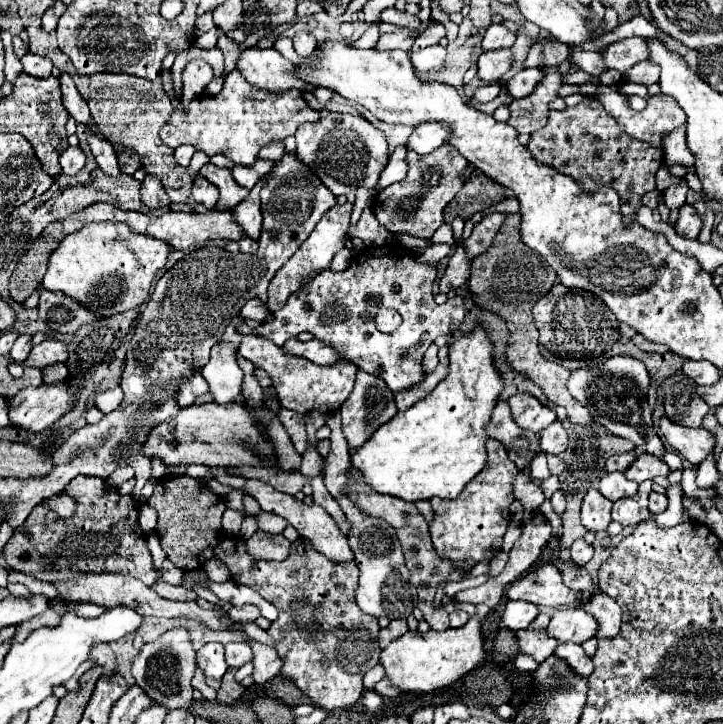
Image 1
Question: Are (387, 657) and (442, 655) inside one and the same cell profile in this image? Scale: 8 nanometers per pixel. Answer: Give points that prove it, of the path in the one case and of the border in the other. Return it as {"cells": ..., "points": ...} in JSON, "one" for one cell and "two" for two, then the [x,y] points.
{"cells":"one","points":[[415,658]]}

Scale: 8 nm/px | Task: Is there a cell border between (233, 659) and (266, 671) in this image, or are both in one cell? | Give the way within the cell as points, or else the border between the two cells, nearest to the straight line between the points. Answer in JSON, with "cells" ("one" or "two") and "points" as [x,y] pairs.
{"cells":"two","points":[[241,640],[244,640],[246,643],[249,643],[250,647],[253,649],[254,658],[252,662]]}

